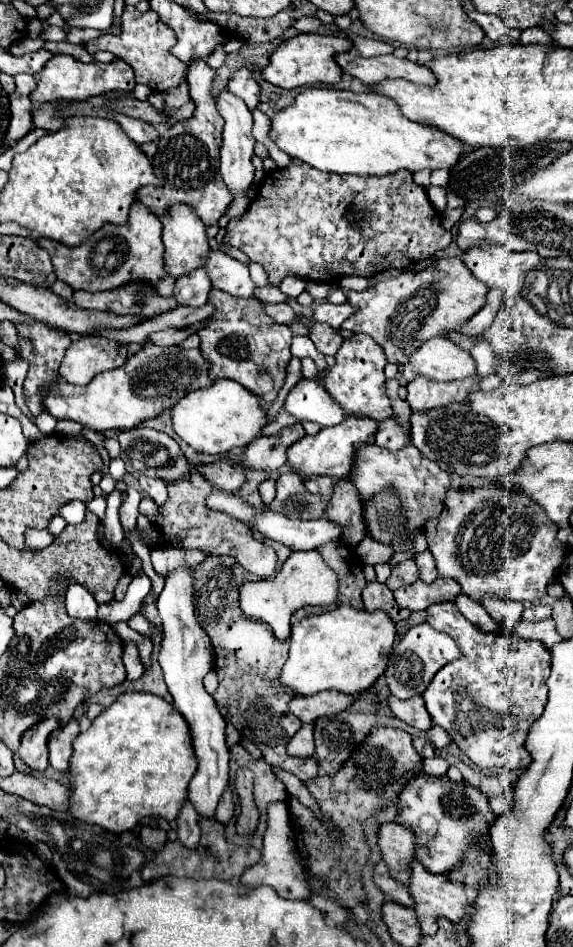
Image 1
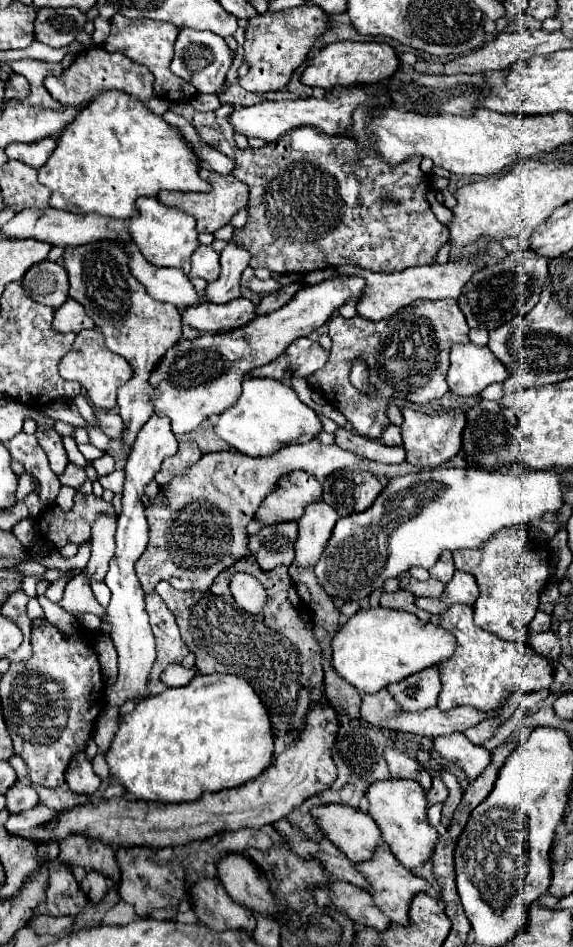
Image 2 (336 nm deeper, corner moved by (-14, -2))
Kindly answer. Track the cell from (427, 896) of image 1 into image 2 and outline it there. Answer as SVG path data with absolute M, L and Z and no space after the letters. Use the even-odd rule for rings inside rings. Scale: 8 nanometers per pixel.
M378 843L372 859L368 859L366 863L356 863L356 867L358 867L358 871L360 871L362 875L366 875L368 883L372 885L370 895L372 895L374 903L378 905L378 909L380 909L390 921L394 921L394 923L398 923L398 925L404 925L404 923L408 921L410 899L412 899L416 893L426 891L426 887L428 887L426 879L414 877L414 875L410 873L410 869L406 869L406 867L390 853L390 849L388 849L386 843Z

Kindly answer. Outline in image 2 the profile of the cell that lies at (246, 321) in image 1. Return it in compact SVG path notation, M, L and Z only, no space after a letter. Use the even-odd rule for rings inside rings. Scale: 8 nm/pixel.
M300 337L292 341L286 351L274 359L272 363L250 371L252 377L270 377L290 385L294 377L308 377L310 373L324 367L328 361L328 351L322 349L318 341L310 341L308 337Z

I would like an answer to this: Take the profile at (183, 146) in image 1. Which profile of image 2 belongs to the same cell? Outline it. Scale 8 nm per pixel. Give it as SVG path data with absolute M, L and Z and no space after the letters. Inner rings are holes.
M200 169L200 175L204 181L208 181L212 185L210 193L168 193L168 191L162 191L158 195L158 201L166 207L176 207L176 209L192 215L196 219L198 233L214 233L216 229L230 223L230 219L240 209L244 209L248 205L248 187L232 175L218 175L218 173L210 173L206 169Z

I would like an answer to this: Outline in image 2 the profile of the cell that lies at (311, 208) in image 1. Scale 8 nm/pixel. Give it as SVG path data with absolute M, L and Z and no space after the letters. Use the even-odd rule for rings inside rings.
M170 103L170 109L174 113L178 113L180 117L184 117L196 131L198 135L208 141L214 149L218 149L220 153L228 155L230 159L234 159L236 167L232 171L232 175L236 179L240 179L242 183L248 185L248 191L250 191L250 201L248 201L248 223L238 231L234 229L234 235L232 235L232 241L236 245L240 245L242 249L246 249L250 253L250 267L256 269L256 267L264 267L264 265L276 265L276 267L266 267L270 271L276 271L276 273L282 273L278 271L278 267L290 267L290 273L310 273L310 271L318 271L318 269L326 269L326 267L342 267L342 265L358 265L362 269L370 269L370 271L380 271L380 273L394 273L394 271L402 271L406 267L412 267L412 265L426 265L426 263L432 263L434 257L436 257L436 251L448 241L448 227L442 225L436 215L432 213L430 209L430 203L426 201L424 193L430 189L430 179L422 173L420 169L420 159L422 157L412 157L410 161L404 161L400 165L388 165L386 161L380 159L380 155L376 155L374 149L364 149L360 147L354 139L348 139L346 135L344 137L338 137L338 135L326 135L322 131L316 131L314 127L298 127L294 131L286 131L286 135L282 135L282 139L276 139L274 143L266 143L262 149L240 149L234 141L234 127L232 123L228 121L230 115L232 115L232 105L230 103L224 103L220 109L216 111L210 111L210 113L200 113L196 111L190 103ZM384 199L398 199L398 203L384 203Z

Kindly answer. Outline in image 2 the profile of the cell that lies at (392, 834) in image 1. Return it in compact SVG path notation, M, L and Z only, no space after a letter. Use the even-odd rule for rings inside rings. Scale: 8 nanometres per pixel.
M322 805L312 807L310 815L322 833L352 863L362 863L372 857L380 839L380 829L368 813L346 805Z

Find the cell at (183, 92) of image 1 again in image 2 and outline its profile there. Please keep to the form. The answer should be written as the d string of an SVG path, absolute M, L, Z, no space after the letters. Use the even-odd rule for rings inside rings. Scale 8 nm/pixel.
M182 29L178 33L176 45L174 45L174 59L172 59L172 73L186 79L196 87L198 93L208 93L208 91L220 91L220 87L226 81L226 73L232 65L232 51L228 49L226 41L220 35L214 35L210 31L190 31Z

